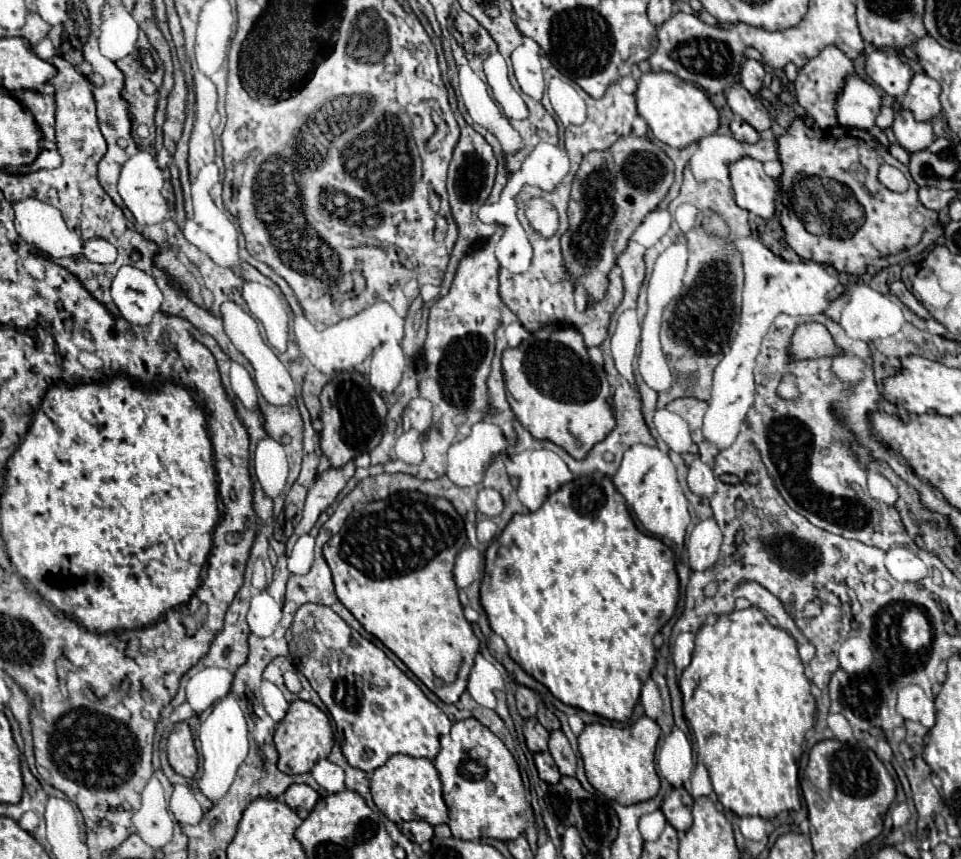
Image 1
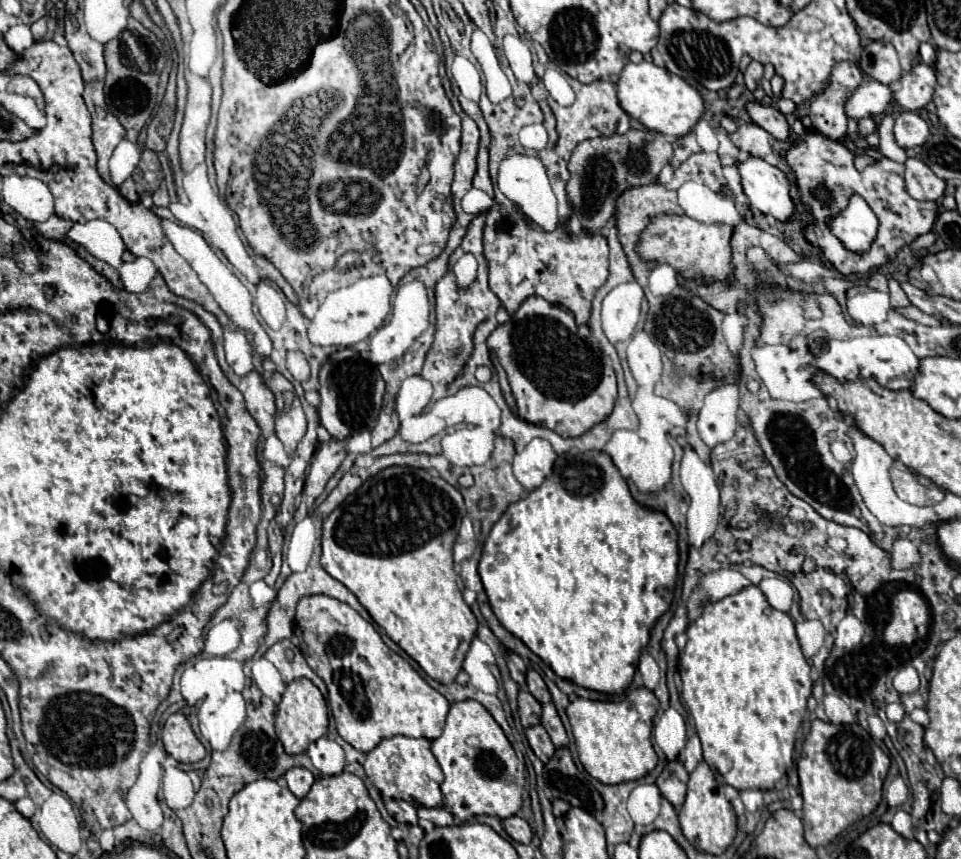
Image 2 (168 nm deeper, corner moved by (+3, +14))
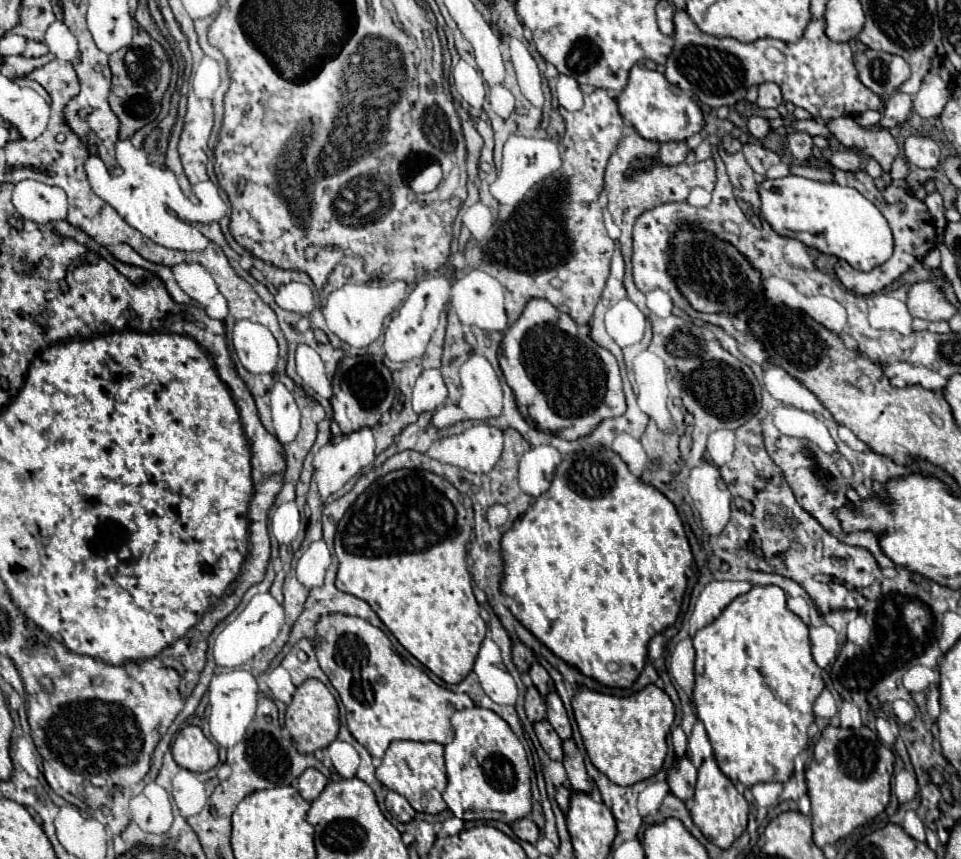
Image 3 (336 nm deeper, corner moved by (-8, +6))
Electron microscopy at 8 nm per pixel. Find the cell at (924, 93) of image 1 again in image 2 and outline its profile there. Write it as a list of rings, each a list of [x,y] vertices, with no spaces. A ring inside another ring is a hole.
[[[916,63],[908,73],[900,79],[902,89],[894,93],[894,99],[906,109],[906,111],[918,111],[926,107],[926,103],[932,99],[934,87],[936,87],[936,75],[932,67],[926,63]]]

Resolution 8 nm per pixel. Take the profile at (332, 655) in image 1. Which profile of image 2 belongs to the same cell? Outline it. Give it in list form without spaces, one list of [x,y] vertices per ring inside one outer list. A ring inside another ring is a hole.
[[[306,595],[300,599],[296,609],[296,625],[300,631],[300,651],[312,671],[326,683],[328,687],[328,701],[332,715],[338,725],[338,733],[344,741],[348,741],[354,749],[368,753],[372,751],[382,739],[394,735],[406,737],[424,737],[424,739],[438,739],[444,727],[444,721],[450,709],[446,697],[442,697],[436,689],[432,689],[412,667],[406,659],[394,653],[372,627],[372,623],[364,621],[350,605],[340,603],[328,595]]]

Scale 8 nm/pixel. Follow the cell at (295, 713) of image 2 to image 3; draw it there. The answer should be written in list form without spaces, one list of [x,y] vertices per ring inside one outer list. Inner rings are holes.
[[[309,679],[299,685],[293,695],[293,701],[287,705],[285,727],[301,753],[315,753],[319,749],[325,749],[339,733],[339,709],[331,691],[317,679]]]

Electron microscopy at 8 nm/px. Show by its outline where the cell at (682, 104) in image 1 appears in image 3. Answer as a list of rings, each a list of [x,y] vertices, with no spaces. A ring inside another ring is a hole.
[[[633,65],[629,71],[629,83],[621,91],[619,113],[625,123],[633,125],[635,131],[649,141],[685,141],[699,133],[705,125],[699,105],[677,85],[671,85],[659,71],[651,71],[645,65]]]

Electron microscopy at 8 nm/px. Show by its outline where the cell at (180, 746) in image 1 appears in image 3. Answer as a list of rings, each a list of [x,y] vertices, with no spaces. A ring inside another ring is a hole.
[[[183,727],[171,747],[173,759],[187,771],[209,771],[217,765],[217,747],[203,735],[199,727]]]

